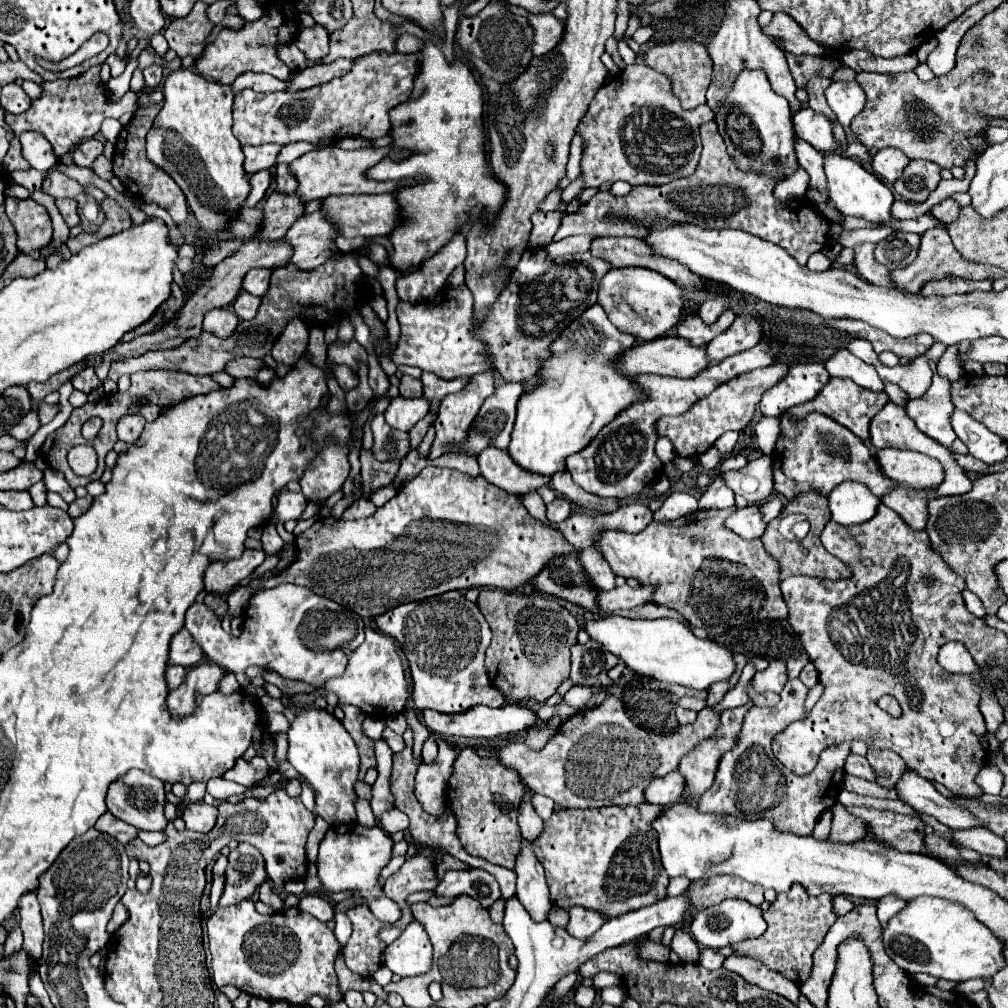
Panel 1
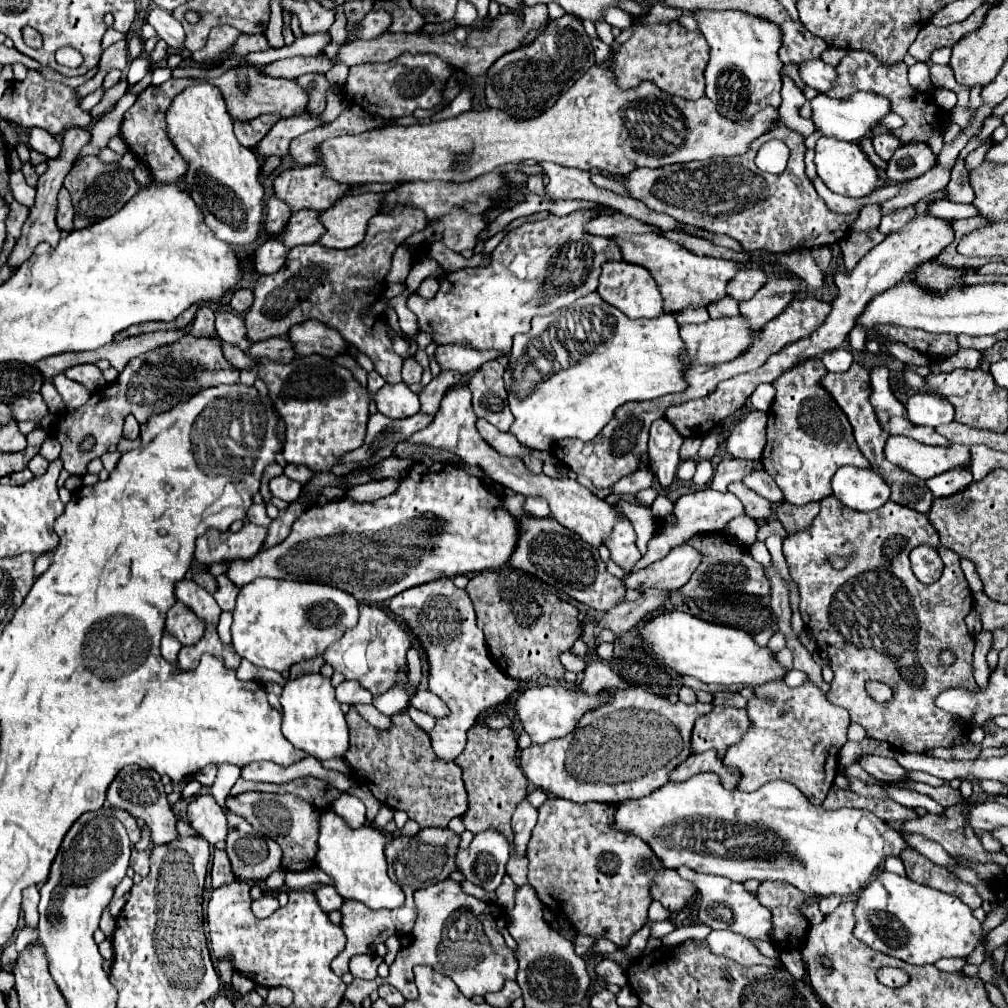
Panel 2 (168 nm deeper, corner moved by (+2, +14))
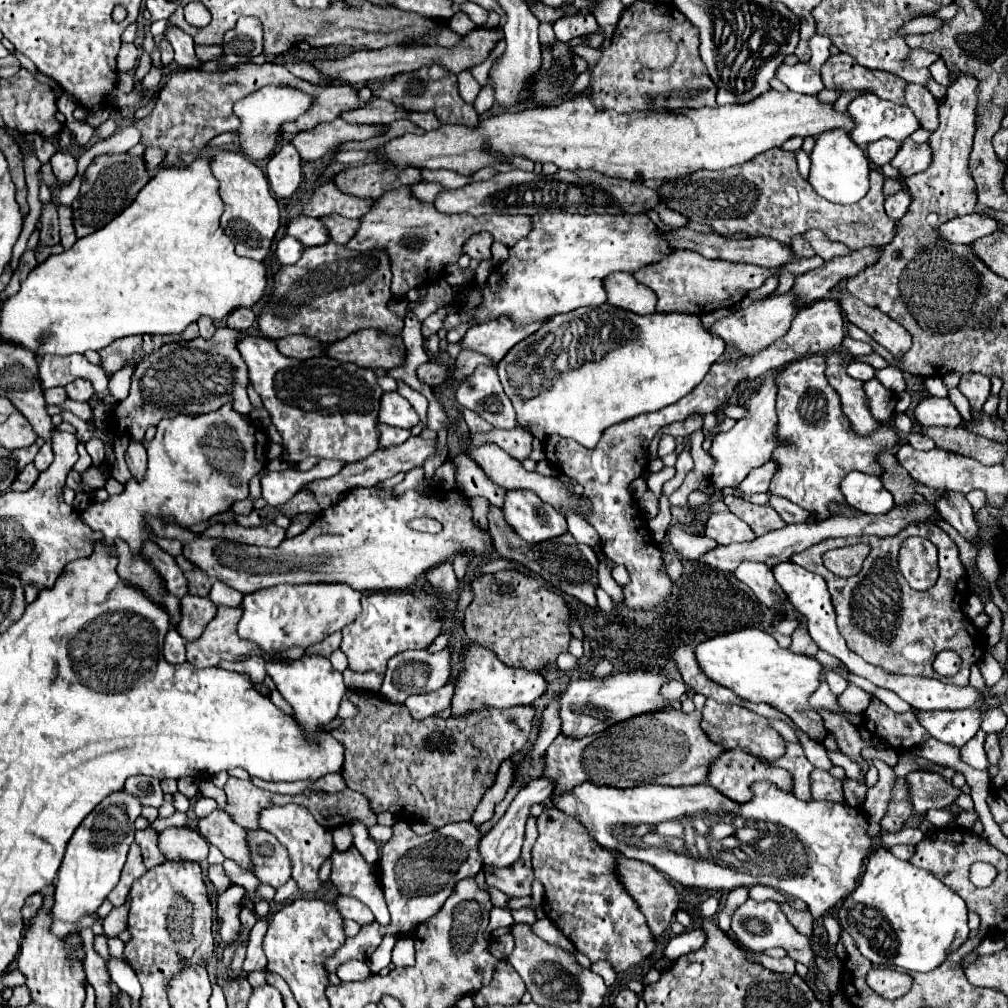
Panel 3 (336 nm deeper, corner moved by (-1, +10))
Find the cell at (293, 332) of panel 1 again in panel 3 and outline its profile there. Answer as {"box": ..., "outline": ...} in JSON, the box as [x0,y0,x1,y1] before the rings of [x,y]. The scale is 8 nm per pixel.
{"box":[326,330,406,368],"outline":[[[360,330],[346,340],[326,344],[326,356],[340,362],[354,362],[362,368],[396,368],[406,356],[402,338],[382,336],[376,330]]]}

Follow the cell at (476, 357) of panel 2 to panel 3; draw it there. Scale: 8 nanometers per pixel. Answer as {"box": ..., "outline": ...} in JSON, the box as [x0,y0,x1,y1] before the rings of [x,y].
{"box":[458,318,542,366],"outline":[[[498,318],[494,322],[486,322],[486,324],[470,328],[458,344],[462,350],[474,350],[478,354],[486,354],[492,366],[498,366],[498,362],[508,354],[512,346],[528,338],[540,326],[542,324],[530,324],[530,326],[516,328],[512,326],[508,318]]]}

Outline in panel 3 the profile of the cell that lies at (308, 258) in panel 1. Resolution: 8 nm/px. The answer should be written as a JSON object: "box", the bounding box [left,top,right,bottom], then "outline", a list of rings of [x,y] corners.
{"box":[346,186,530,296],"outline":[[[408,186],[398,190],[386,192],[378,198],[370,210],[360,218],[360,228],[350,238],[346,248],[366,252],[366,250],[380,250],[386,248],[390,254],[392,264],[392,294],[406,296],[410,288],[416,288],[426,282],[436,282],[444,274],[444,266],[458,262],[462,244],[478,232],[490,232],[494,240],[514,246],[520,238],[530,232],[530,218],[528,216],[500,216],[500,214],[486,214],[482,218],[470,214],[438,214],[434,204],[418,202],[410,196]]]}

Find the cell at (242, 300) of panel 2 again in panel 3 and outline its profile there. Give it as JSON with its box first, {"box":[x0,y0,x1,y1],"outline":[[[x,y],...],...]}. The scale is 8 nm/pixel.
{"box":[226,308,256,330],"outline":[[[238,308],[228,316],[226,324],[234,330],[248,330],[248,328],[252,328],[254,320],[256,320],[256,314],[250,308]]]}

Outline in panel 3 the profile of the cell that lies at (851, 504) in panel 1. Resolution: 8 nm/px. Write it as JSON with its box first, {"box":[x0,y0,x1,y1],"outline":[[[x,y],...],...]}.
{"box":[840,470,894,514],"outline":[[[854,470],[846,474],[840,488],[846,502],[864,514],[886,514],[894,508],[894,498],[878,476]]]}

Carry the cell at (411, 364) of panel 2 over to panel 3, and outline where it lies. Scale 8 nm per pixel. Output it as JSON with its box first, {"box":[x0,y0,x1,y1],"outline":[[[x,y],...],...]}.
{"box":[416,362,448,388],"outline":[[[426,362],[426,364],[418,366],[416,374],[418,374],[420,382],[428,384],[430,388],[436,388],[438,384],[444,382],[444,378],[448,376],[448,370],[446,370],[446,366],[442,366],[438,362]]]}

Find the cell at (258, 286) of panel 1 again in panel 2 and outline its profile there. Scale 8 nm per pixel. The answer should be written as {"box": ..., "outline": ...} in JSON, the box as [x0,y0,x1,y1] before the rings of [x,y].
{"box":[255,238,287,274],"outline":[[[279,238],[265,240],[255,252],[255,270],[259,274],[275,274],[287,260],[287,246]]]}

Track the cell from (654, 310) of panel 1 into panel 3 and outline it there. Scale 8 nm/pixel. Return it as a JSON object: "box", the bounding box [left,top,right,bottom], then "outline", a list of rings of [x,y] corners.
{"box":[604,272,656,316],"outline":[[[614,272],[606,278],[604,290],[608,296],[608,304],[636,312],[640,316],[648,316],[656,312],[656,294],[648,288],[642,286],[632,274],[626,272]]]}

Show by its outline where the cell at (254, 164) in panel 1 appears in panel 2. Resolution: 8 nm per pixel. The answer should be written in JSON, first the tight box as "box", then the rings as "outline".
{"box":[257,114,323,156],"outline":[[[301,114],[295,118],[287,118],[287,120],[279,120],[271,132],[263,138],[263,142],[259,142],[257,152],[263,156],[287,156],[289,154],[289,144],[293,138],[323,126],[323,120],[319,116],[313,114]]]}

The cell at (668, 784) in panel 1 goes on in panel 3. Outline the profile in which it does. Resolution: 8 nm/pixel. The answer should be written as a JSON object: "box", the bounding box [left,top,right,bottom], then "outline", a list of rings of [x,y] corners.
{"box":[708,748,792,802],"outline":[[[740,748],[738,750],[726,750],[708,766],[708,784],[736,802],[748,802],[752,798],[750,786],[754,782],[770,782],[770,784],[776,784],[778,788],[782,788],[786,792],[792,792],[792,778],[786,770],[776,768],[776,766],[768,766],[768,764],[760,762],[756,756],[750,756],[746,750],[740,750]]]}

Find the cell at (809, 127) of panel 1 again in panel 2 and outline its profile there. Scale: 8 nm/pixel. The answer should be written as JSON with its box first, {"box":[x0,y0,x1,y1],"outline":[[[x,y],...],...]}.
{"box":[811,92,891,142],"outline":[[[855,92],[845,100],[835,100],[827,98],[825,94],[819,94],[811,100],[811,108],[813,108],[811,118],[825,136],[833,136],[845,142],[859,142],[861,138],[869,136],[881,124],[881,120],[891,112],[891,102],[875,92]]]}

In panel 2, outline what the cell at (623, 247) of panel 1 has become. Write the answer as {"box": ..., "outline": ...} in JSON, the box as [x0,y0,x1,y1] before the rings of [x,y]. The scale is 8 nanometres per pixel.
{"box":[621,236,739,314],"outline":[[[651,236],[649,246],[633,246],[627,242],[621,242],[623,260],[629,264],[637,264],[649,270],[653,280],[659,286],[659,292],[663,296],[663,310],[669,314],[675,314],[683,308],[697,308],[697,306],[709,306],[711,302],[721,300],[727,294],[727,284],[735,278],[739,272],[737,264],[723,258],[711,258],[711,256],[695,256],[687,248],[663,238],[663,236]]]}

